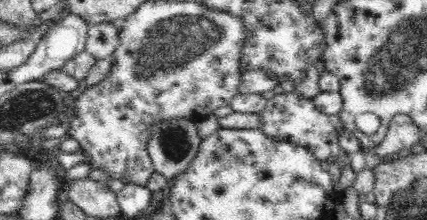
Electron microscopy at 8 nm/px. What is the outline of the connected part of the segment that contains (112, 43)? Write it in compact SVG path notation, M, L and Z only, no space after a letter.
M124 20L90 24L85 51L97 60L111 59L121 46L120 32Z

